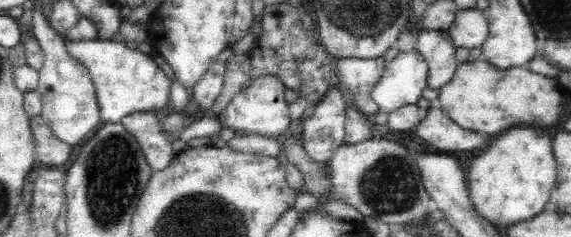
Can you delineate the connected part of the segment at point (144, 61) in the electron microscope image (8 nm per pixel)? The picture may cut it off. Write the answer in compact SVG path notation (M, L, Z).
M66 37L65 50L69 52L69 56L87 68L95 87L101 121L115 123L125 115L137 113L137 111L155 111L160 116L170 111L168 77L145 52L130 49L125 42L112 39L71 41Z

